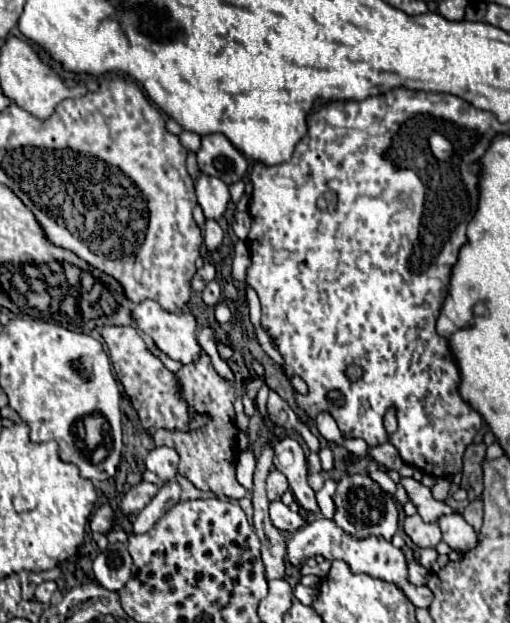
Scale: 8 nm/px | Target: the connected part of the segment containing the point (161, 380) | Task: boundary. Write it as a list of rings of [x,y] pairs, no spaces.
[[[105,326],[101,330],[101,336],[109,348],[109,358],[113,362],[113,368],[131,398],[135,410],[139,412],[143,428],[169,428],[169,430],[193,430],[201,428],[205,424],[205,416],[189,416],[185,400],[179,396],[179,386],[175,376],[161,364],[159,358],[155,358],[145,342],[139,338],[137,330],[131,326]]]

